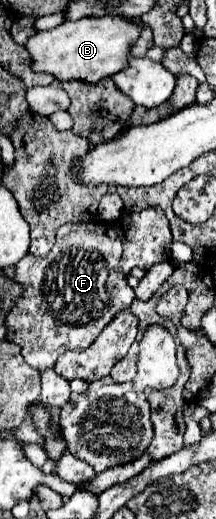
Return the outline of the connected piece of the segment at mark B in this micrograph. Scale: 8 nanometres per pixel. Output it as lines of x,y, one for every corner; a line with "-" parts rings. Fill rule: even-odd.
120,16
82,18
76,22
66,20
62,26
46,32
36,32
34,36
30,36
30,40
26,40
24,48
30,54
32,70
36,70
38,74
50,74
60,82
82,80
88,84
96,84
98,80
126,68
130,48
134,40
138,40
140,30
140,26

